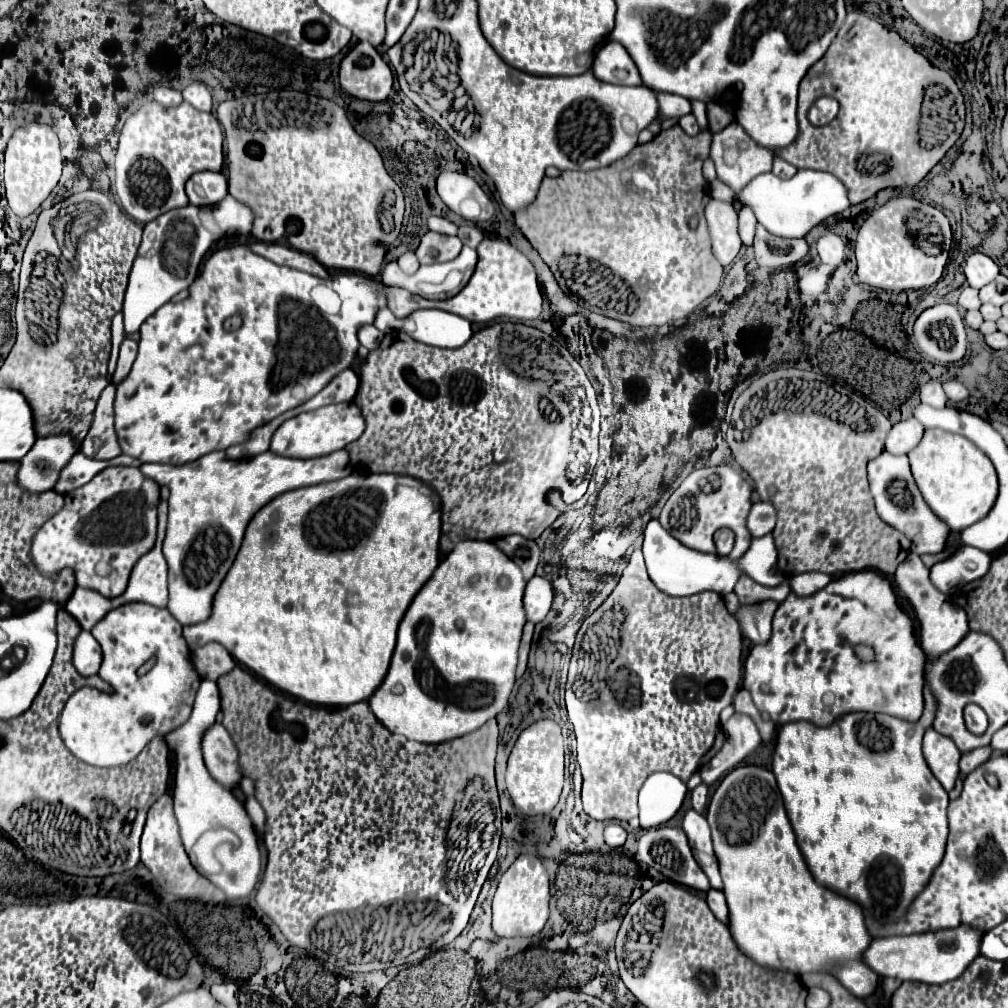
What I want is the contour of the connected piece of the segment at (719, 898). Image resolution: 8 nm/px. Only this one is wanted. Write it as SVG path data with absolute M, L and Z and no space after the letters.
M709 890L707 892L707 904L711 908L711 912L715 914L715 918L719 918L719 922L723 922L727 926L727 902L725 902L725 896L723 892L719 890Z

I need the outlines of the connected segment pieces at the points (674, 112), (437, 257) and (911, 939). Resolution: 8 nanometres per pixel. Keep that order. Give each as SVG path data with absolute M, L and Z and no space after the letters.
M657 92L657 100L663 118L681 118L685 114L691 114L691 102L687 98L667 92Z
M427 232L421 238L417 248L417 256L421 264L435 264L435 262L449 262L461 252L461 240L457 236L445 236L437 232Z
M959 926L955 930L939 930L913 936L891 936L875 938L863 952L863 962L883 978L915 980L925 984L945 984L961 976L961 972L979 956L981 932L969 926Z

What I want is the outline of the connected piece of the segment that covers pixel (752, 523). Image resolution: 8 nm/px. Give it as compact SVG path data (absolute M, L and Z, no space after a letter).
M755 502L747 516L747 528L753 538L761 538L773 532L775 520L777 520L777 512L771 502Z

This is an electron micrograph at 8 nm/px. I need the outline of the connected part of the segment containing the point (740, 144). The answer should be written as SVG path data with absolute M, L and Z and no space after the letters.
M737 122L729 124L723 132L713 134L709 158L715 162L717 178L723 180L733 190L741 190L755 176L759 176L763 172L771 172L771 166L773 166L771 150L763 150L763 146L755 146L755 142L751 142L751 138L747 138L747 132Z

